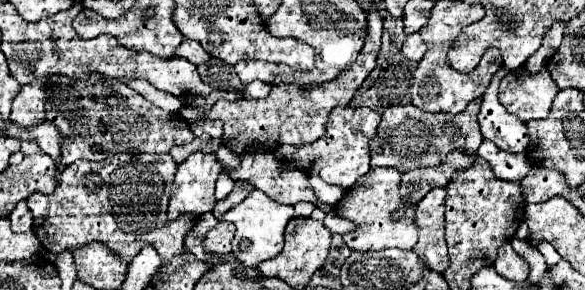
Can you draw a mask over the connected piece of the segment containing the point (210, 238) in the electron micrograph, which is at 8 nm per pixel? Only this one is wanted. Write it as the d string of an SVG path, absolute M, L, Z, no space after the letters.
M219 221L215 225L215 229L211 229L207 235L205 235L205 241L203 241L203 249L205 253L211 255L211 259L207 261L211 265L211 261L215 257L221 257L221 255L229 255L231 253L231 239L235 235L235 225L227 223L227 221Z

